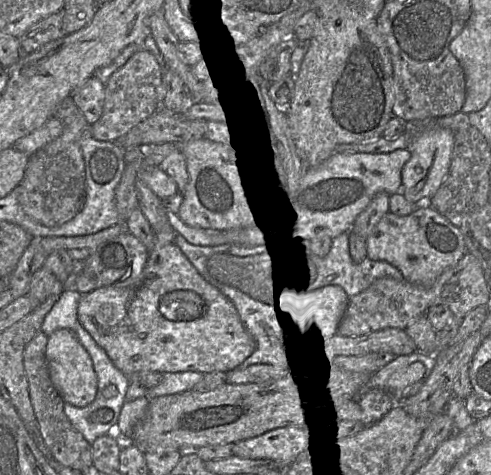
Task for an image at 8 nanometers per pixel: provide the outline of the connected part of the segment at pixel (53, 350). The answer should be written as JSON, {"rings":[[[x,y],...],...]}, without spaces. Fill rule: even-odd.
{"rings":[[[58,329],[48,336],[46,361],[51,382],[66,403],[85,407],[95,399],[98,379],[92,359],[76,335],[69,329]]]}

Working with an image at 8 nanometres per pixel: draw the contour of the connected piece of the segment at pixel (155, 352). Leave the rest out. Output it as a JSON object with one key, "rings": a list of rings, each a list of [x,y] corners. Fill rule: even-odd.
{"rings":[[[174,231],[157,232],[155,235],[155,245],[149,251],[141,277],[134,284],[101,287],[81,295],[77,310],[80,323],[126,376],[142,371],[227,373],[241,367],[254,352],[256,344],[241,322],[234,304],[198,272],[176,244]]]}

